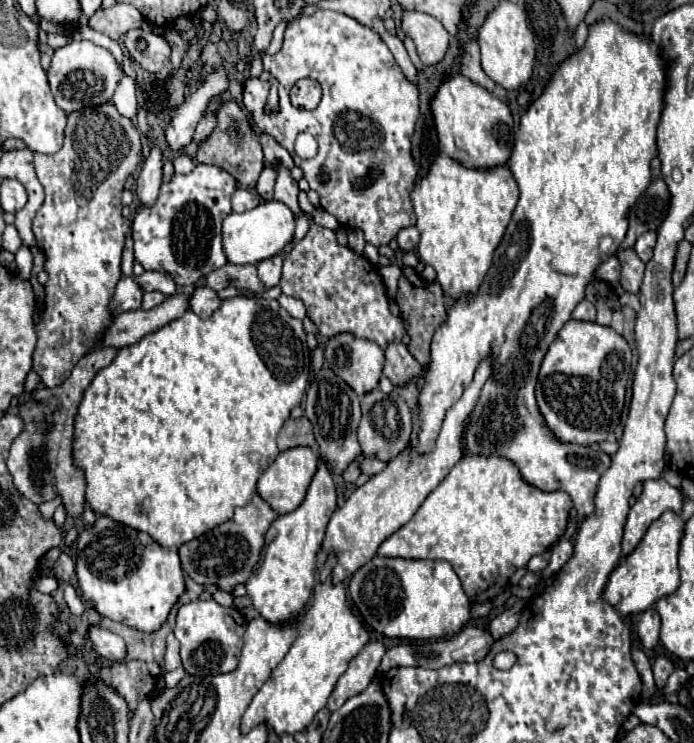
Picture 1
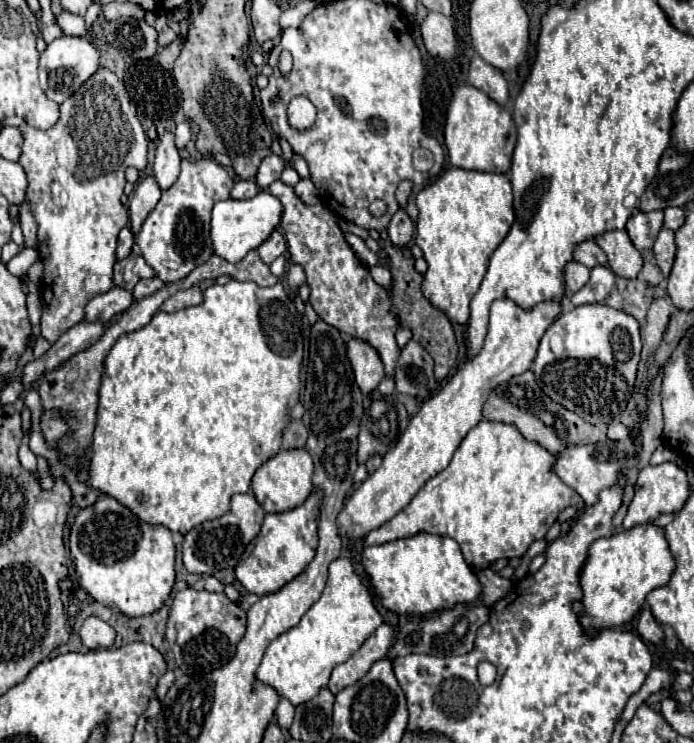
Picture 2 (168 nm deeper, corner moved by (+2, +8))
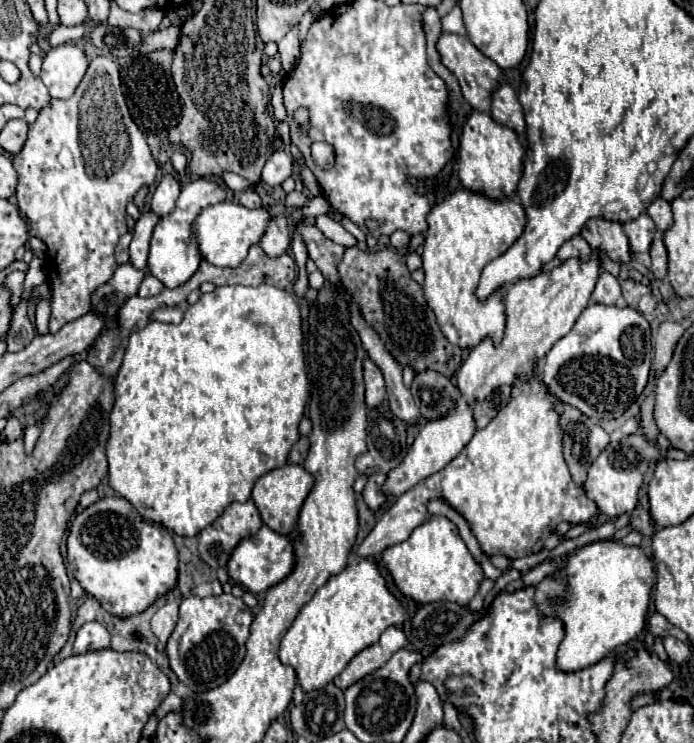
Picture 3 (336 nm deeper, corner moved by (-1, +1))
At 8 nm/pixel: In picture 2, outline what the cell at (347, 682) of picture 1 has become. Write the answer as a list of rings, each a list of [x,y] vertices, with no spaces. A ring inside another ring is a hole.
[[[381,624],[375,630],[375,634],[371,634],[363,642],[363,646],[347,662],[335,666],[335,670],[331,674],[331,680],[329,680],[329,690],[333,694],[337,694],[345,686],[351,686],[357,680],[361,680],[361,676],[365,676],[365,672],[379,658],[385,658],[387,656],[391,644],[393,644],[393,628],[389,624]]]

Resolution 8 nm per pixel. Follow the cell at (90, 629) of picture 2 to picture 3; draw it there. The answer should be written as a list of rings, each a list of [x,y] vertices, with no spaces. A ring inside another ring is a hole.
[[[84,623],[76,635],[74,651],[88,653],[88,651],[102,651],[110,649],[110,633],[100,623]]]

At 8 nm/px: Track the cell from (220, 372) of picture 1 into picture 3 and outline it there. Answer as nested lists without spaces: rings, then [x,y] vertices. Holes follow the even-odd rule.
[[[226,285],[216,287],[214,293],[204,293],[194,305],[188,307],[182,323],[178,325],[150,321],[144,329],[130,335],[122,367],[114,379],[114,397],[114,407],[110,411],[110,437],[106,443],[108,485],[118,495],[128,499],[144,519],[160,523],[180,537],[196,537],[204,527],[214,523],[228,505],[246,503],[258,477],[276,467],[286,465],[288,451],[298,439],[298,423],[304,415],[308,399],[308,377],[302,351],[300,309],[296,299],[288,291],[282,291],[272,285]]]

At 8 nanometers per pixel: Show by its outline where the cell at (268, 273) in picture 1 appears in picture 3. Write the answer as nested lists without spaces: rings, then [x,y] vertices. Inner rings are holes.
[[[272,217],[270,225],[264,233],[264,237],[260,239],[260,247],[264,249],[264,253],[268,257],[280,257],[288,251],[290,247],[290,231],[288,231],[288,223],[286,217]]]

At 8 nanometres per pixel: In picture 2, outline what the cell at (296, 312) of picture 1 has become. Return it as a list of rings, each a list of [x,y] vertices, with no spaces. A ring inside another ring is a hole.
[[[291,264],[289,266],[289,272],[287,272],[287,286],[289,286],[289,292],[291,296],[295,296],[295,292],[299,290],[299,286],[305,282],[305,272],[299,264]]]

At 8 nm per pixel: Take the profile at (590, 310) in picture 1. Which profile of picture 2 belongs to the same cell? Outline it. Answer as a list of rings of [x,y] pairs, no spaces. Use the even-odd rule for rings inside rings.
[[[595,266],[591,270],[591,280],[571,296],[571,302],[575,306],[605,302],[613,288],[615,288],[615,274],[612,270],[607,266]]]

